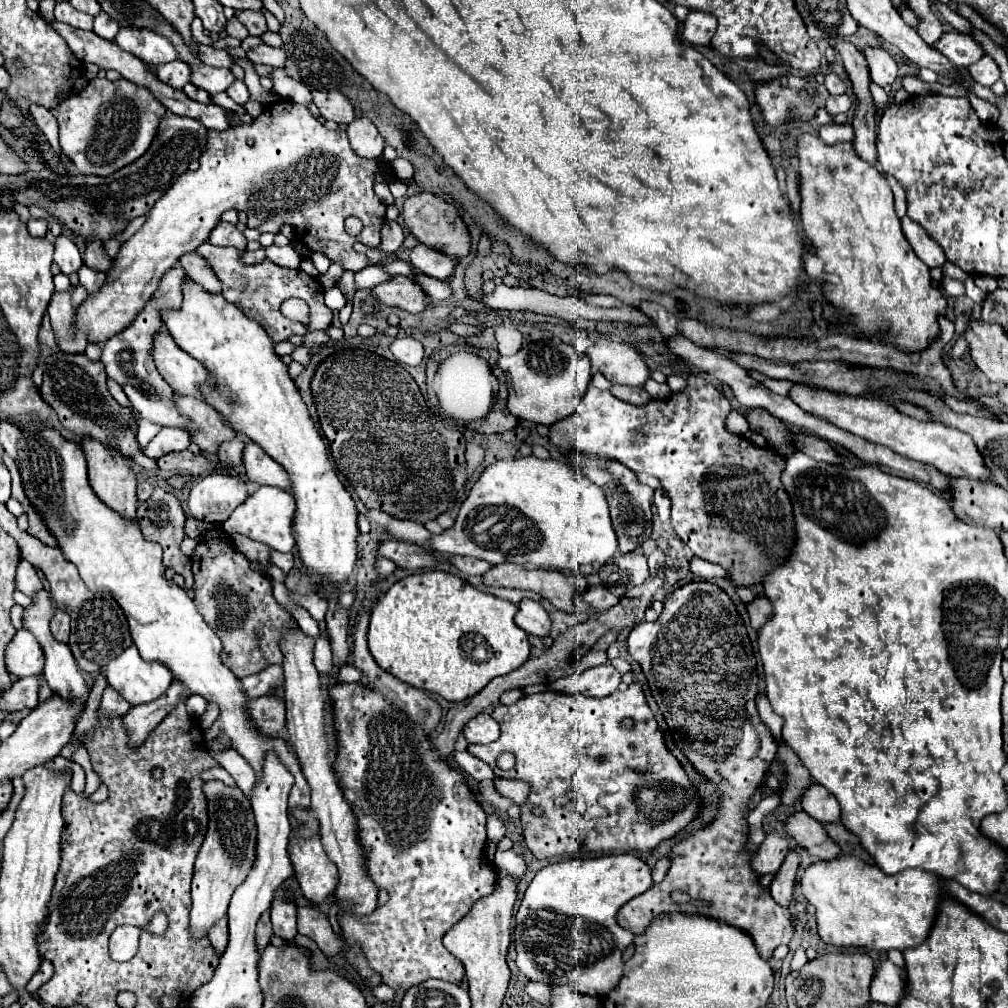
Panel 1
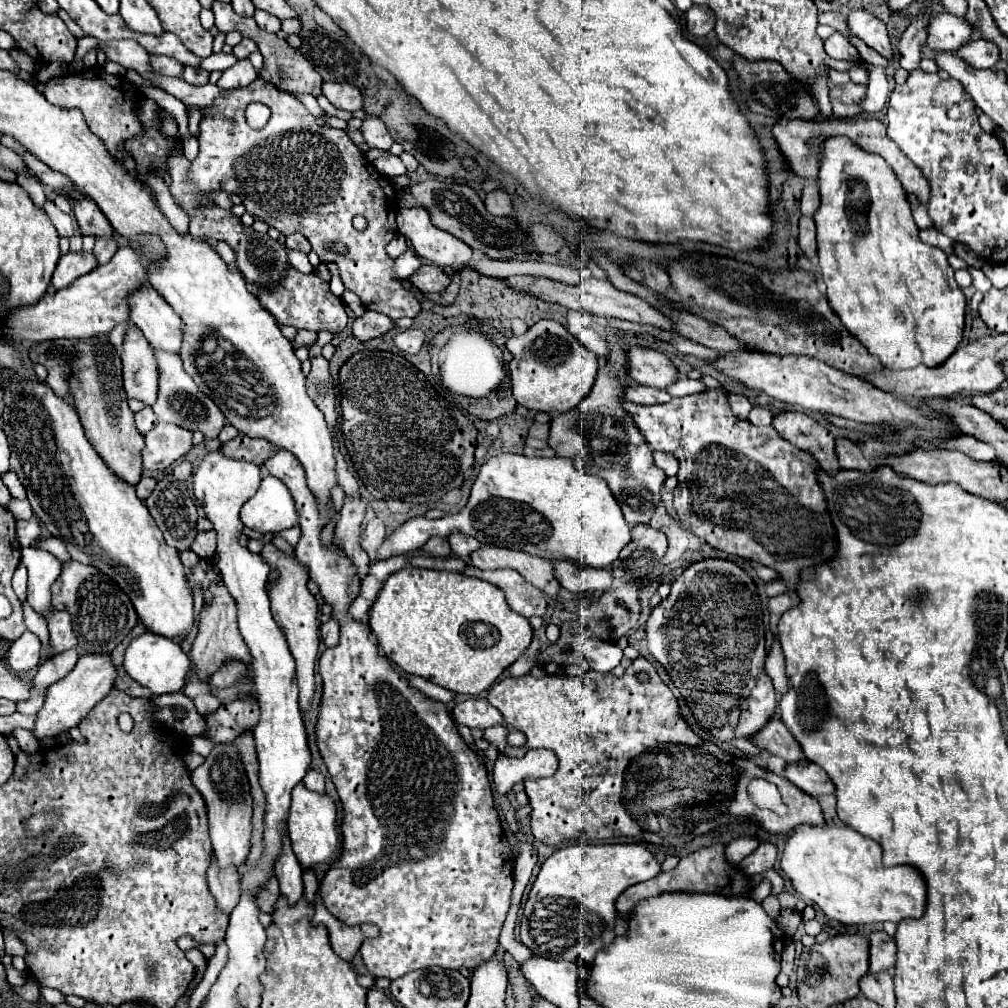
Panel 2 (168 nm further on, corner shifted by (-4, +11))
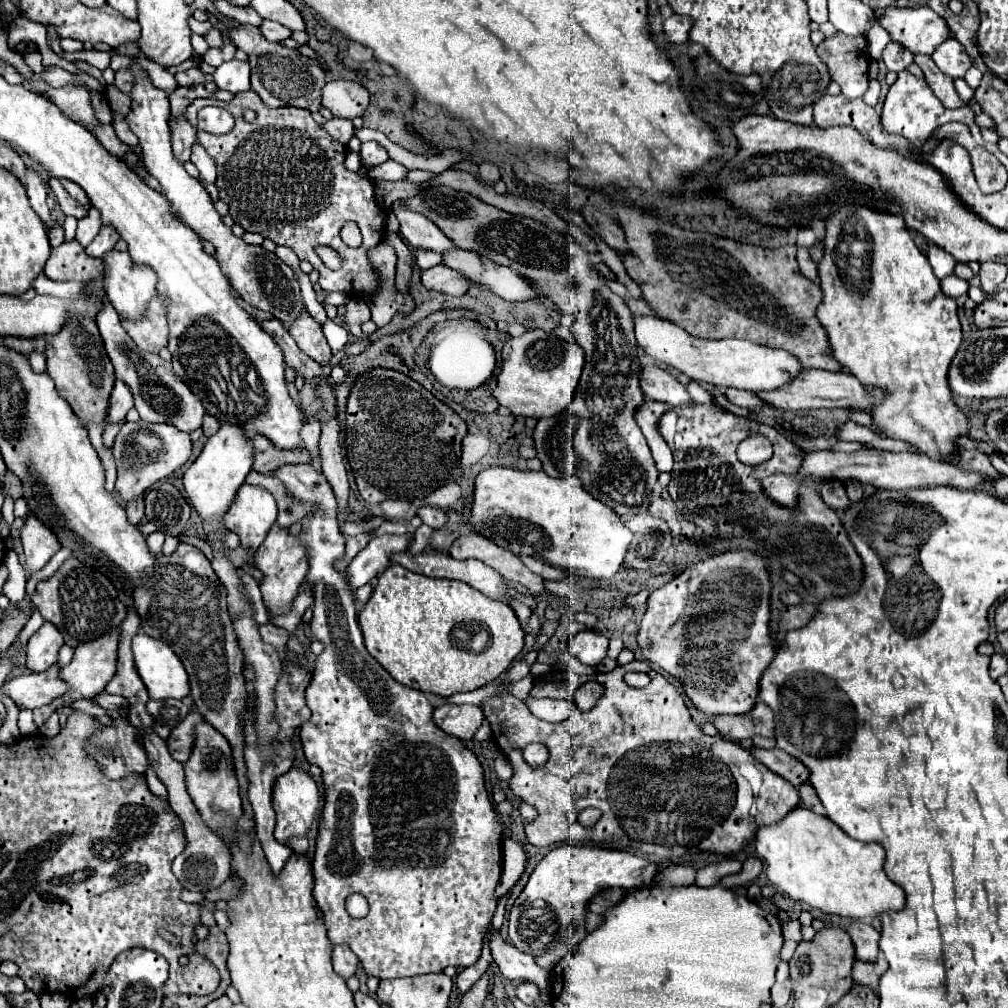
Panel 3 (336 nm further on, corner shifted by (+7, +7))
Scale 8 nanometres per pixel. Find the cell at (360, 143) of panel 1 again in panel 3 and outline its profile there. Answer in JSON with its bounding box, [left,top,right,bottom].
[359,141,389,169]

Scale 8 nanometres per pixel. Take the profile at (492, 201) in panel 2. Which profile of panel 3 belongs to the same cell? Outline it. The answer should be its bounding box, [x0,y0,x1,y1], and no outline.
[479,161,499,185]

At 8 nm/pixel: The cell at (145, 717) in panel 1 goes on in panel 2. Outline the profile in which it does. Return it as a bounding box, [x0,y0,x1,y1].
[182,575,252,691]

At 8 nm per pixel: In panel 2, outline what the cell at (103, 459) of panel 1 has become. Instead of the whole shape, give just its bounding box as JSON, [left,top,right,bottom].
[70,335,144,485]

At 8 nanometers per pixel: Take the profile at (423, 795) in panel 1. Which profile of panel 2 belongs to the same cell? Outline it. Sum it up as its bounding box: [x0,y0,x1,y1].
[264,449,514,979]

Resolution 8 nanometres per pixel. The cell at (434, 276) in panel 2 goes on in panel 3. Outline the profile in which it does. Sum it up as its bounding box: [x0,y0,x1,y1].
[421,265,473,295]

